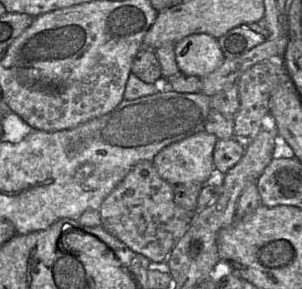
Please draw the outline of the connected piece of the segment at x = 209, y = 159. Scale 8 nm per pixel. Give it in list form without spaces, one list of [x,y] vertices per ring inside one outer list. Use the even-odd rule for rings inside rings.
[[[199,131],[164,147],[152,163],[159,176],[172,186],[205,183],[215,168],[213,150],[217,140],[214,134]]]

